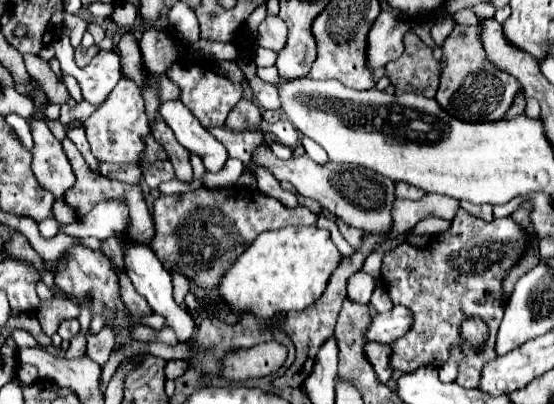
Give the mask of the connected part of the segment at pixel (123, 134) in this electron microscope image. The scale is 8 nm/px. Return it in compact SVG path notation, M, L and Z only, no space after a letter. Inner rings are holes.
M119 80L109 98L85 120L85 134L91 144L93 156L99 162L109 164L139 164L141 154L145 152L145 138L151 136L151 124L145 114L145 102L139 94L139 88L133 82Z

